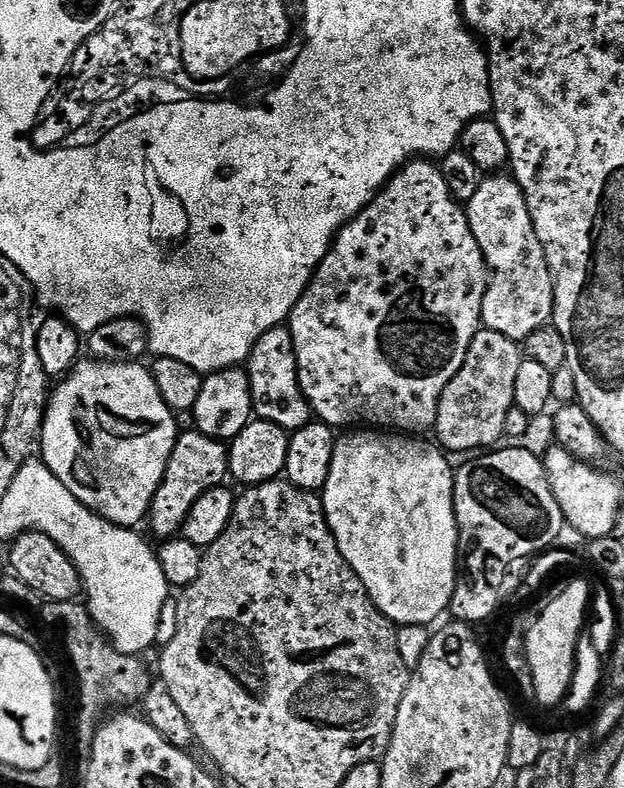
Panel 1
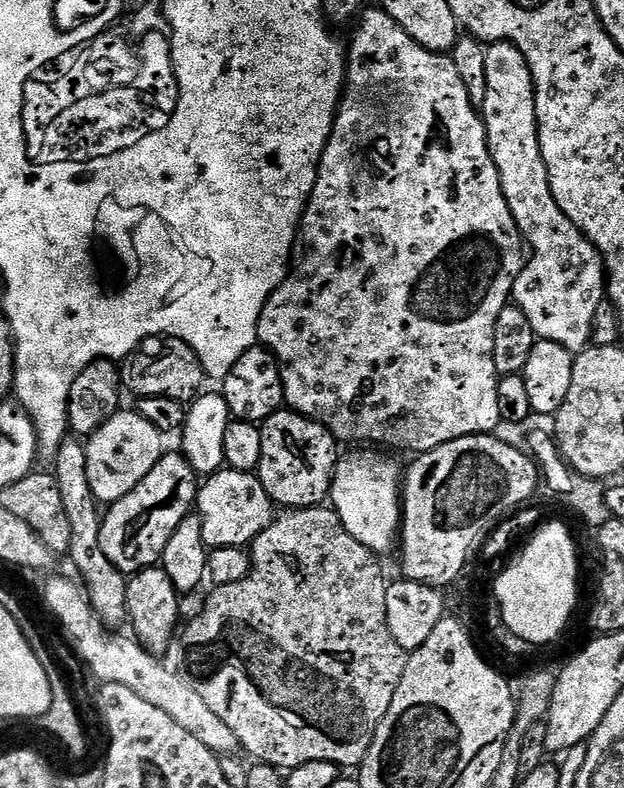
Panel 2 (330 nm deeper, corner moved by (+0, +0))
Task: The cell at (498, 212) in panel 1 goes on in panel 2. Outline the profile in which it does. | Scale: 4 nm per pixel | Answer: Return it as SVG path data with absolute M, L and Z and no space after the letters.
M490 44L486 48L486 98L482 105L482 119L484 121L484 129L488 135L488 149L494 158L494 166L498 168L498 178L502 182L502 194L506 198L506 206L510 206L510 214L514 214L514 222L518 226L520 235L524 237L527 251L530 255L527 257L524 269L518 274L518 278L512 287L511 299L514 301L515 307L522 310L522 314L526 314L526 318L530 318L530 326L536 331L537 337L541 340L549 340L550 342L558 342L565 348L567 352L579 354L589 347L592 338L592 323L595 320L595 311L598 310L600 303L606 300L606 273L604 271L604 260L600 256L599 250L588 241L583 232L576 228L572 222L560 210L558 204L554 202L554 194L550 190L550 182L546 174L546 162L542 162L542 150L538 142L538 126L536 125L536 91L534 90L534 82L532 75L528 69L526 58L522 58L522 54L514 47L513 44Z

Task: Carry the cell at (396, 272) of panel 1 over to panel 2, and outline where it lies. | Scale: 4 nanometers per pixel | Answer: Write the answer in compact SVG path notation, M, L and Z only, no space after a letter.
M379 6L365 7L358 17L355 28L356 33L352 36L352 45L349 43L346 48L346 83L344 95L340 97L340 111L336 113L332 133L326 142L324 153L320 159L320 169L314 182L314 190L308 196L304 216L300 219L298 240L302 248L304 244L304 253L301 256L299 253L298 259L286 279L281 282L276 293L266 302L258 322L258 340L263 347L273 352L280 362L280 373L284 383L284 402L291 411L298 412L310 420L315 420L317 424L327 428L337 441L353 440L356 443L353 445L356 446L383 446L385 449L401 448L404 452L419 454L434 450L446 442L454 442L454 438L495 433L500 424L498 377L494 366L494 326L498 322L498 314L502 314L502 310L509 307L512 287L526 263L526 245L524 237L520 235L518 226L514 222L514 214L510 214L510 206L506 206L506 198L502 194L502 182L498 178L498 168L494 166L494 158L488 149L488 135L484 129L481 113L478 111L477 105L470 102L470 98L466 94L466 86L462 86L462 78L458 78L458 70L454 70L449 57L418 46L418 42L414 42L414 38L410 38L410 34L406 34L406 30L402 30L402 26L398 26L398 22L394 22L394 18L390 18L390 14Z

